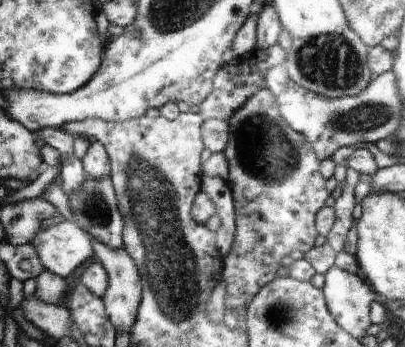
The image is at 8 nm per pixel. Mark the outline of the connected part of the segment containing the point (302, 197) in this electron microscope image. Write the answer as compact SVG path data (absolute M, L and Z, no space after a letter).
M266 88L257 89L228 120L229 143L224 152L228 175L225 183L234 200L235 238L233 247L224 259L222 281L226 290L224 303L229 311L235 313L239 322L246 319L247 307L253 297L267 283L276 279L275 272L280 267L279 260L289 256L292 251L297 250L305 254L314 247L318 236L315 217L331 194L326 189L326 179L320 173L320 161L315 157L313 147L283 121L279 109L275 107L273 95Z

